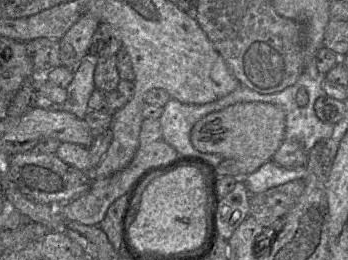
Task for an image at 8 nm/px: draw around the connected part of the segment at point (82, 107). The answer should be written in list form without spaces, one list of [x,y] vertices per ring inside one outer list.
[[[87,55],[72,70],[73,78],[66,87],[66,100],[59,104],[60,110],[70,112],[78,118],[84,118],[89,111],[88,100],[96,89],[94,84],[95,65],[96,61]]]

